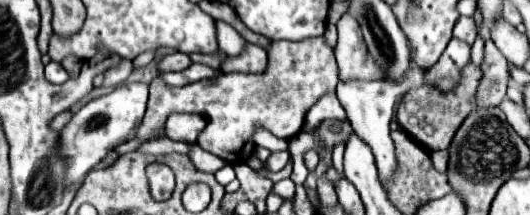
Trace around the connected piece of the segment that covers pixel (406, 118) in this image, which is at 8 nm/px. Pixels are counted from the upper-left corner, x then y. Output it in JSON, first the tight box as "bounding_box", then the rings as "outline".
{"bounding_box":[397,63,481,151],"outline":[[[469,63],[467,69],[463,71],[463,79],[457,85],[457,89],[453,89],[449,93],[441,93],[439,89],[429,87],[429,85],[411,89],[403,97],[403,101],[397,109],[399,125],[405,129],[405,133],[409,133],[417,143],[427,147],[429,151],[449,149],[457,129],[465,121],[465,117],[475,109],[475,91],[477,91],[479,81],[481,81],[481,69],[475,67],[473,63]]]}

